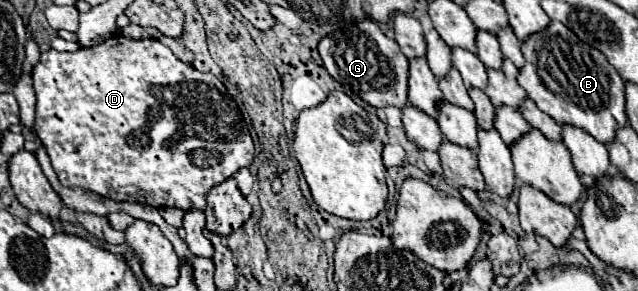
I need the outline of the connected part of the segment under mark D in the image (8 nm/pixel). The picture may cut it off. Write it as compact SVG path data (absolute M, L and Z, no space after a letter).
M113 35L109 41L79 49L75 53L61 53L55 49L49 49L41 53L41 61L35 65L33 73L33 89L37 95L37 107L39 113L35 113L35 133L43 141L47 155L51 159L51 165L59 177L59 181L65 187L71 189L85 189L91 193L97 193L101 197L113 199L113 201L135 201L151 207L177 207L183 211L203 211L207 207L205 195L211 187L231 179L239 169L249 167L253 161L253 139L249 135L249 127L243 119L243 115L237 109L237 103L227 93L225 85L211 73L201 73L193 65L179 61L169 47L161 45L157 39L127 39L123 35Z

